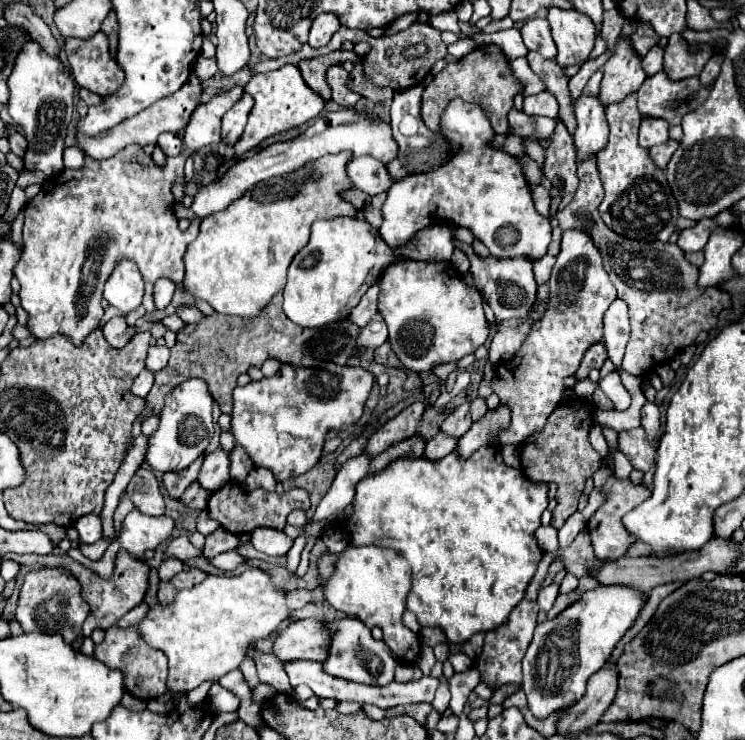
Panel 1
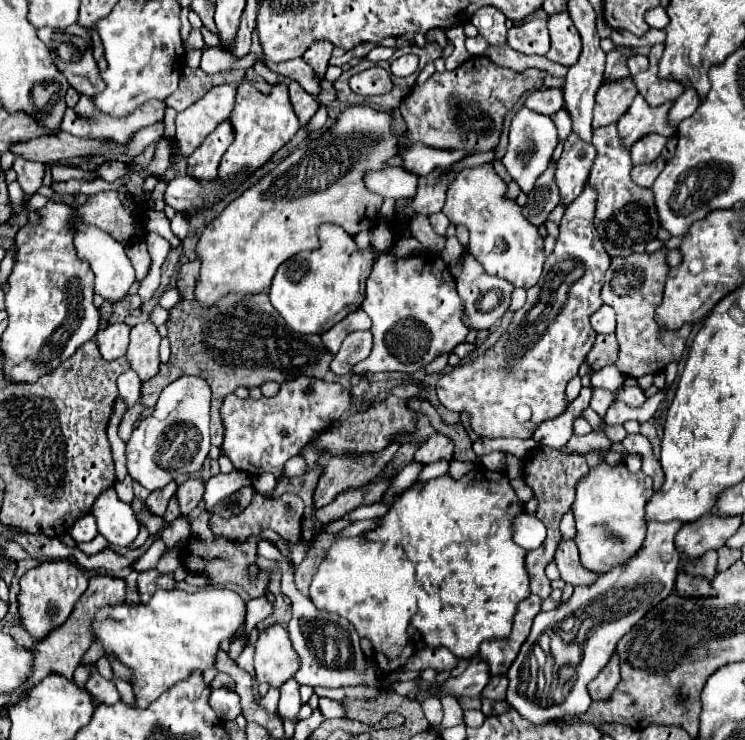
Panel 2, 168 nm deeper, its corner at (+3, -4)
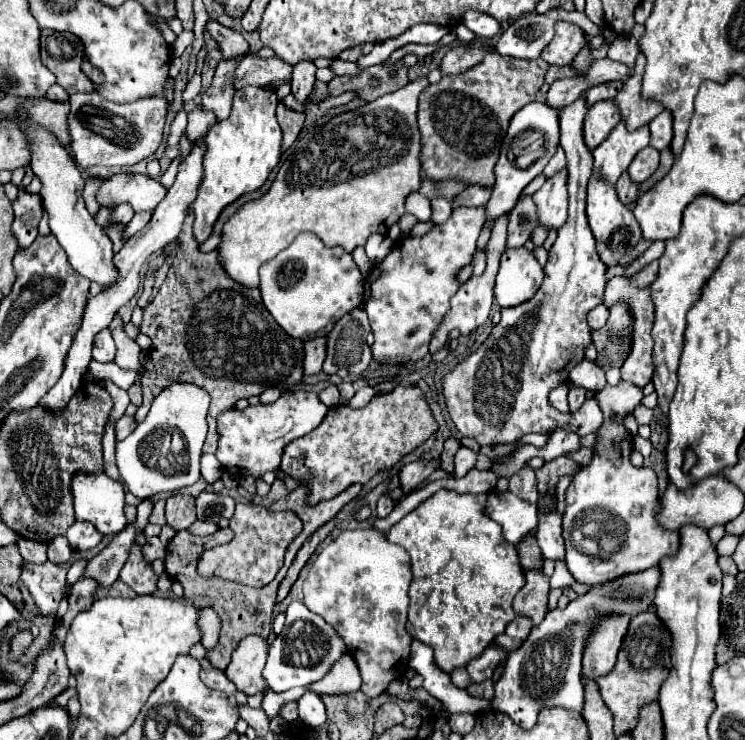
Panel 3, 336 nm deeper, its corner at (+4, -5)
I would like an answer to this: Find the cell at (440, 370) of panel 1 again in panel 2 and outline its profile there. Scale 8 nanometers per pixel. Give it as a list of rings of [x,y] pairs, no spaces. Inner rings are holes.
[[[443,353],[425,367],[427,374],[434,375],[442,371],[448,365],[449,354]]]

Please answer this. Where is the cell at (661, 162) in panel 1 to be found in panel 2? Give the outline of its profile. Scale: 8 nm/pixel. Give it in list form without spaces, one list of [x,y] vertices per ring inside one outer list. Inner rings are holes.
[[[658,158],[654,164],[640,164],[640,166],[634,166],[632,168],[632,178],[638,186],[642,188],[650,188],[654,184],[654,180],[658,178],[658,174],[662,172],[664,168],[664,160]]]

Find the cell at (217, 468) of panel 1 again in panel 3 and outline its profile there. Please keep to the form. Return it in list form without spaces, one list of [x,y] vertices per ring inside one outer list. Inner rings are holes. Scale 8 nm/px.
[[[177,493],[173,497],[167,499],[167,525],[171,525],[173,529],[181,531],[187,529],[195,519],[195,497],[187,495],[187,493]]]

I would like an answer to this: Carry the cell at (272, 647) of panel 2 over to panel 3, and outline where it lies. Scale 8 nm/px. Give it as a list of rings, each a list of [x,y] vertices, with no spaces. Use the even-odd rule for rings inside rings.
[[[249,635],[241,639],[237,649],[233,651],[231,663],[225,669],[225,675],[237,685],[237,689],[247,695],[265,693],[267,683],[261,677],[269,655],[269,641],[259,635]]]

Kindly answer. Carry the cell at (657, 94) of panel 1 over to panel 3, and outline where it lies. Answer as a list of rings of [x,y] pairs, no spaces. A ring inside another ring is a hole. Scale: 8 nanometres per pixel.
[[[621,121],[609,137],[593,151],[593,173],[605,175],[609,183],[615,183],[621,173],[627,171],[633,157],[649,145],[649,125],[643,125],[635,131],[629,131],[625,121]],[[615,171],[615,177],[613,177]]]

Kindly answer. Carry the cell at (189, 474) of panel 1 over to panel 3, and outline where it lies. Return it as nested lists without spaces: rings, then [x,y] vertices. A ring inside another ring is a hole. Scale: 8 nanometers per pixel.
[[[151,499],[141,501],[141,505],[137,507],[135,521],[131,525],[127,525],[125,531],[115,535],[111,539],[111,543],[89,561],[85,577],[97,579],[99,585],[113,585],[119,579],[119,571],[125,565],[129,551],[137,541],[137,535],[141,535],[145,525],[149,523],[151,511],[153,511],[153,501]]]

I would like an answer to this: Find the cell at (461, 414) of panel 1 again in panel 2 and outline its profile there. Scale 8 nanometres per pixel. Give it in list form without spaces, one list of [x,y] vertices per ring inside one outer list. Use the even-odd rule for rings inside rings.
[[[434,434],[432,438],[428,438],[414,454],[414,462],[418,464],[432,464],[438,460],[452,460],[452,450],[454,450],[454,442],[444,436],[444,434]]]

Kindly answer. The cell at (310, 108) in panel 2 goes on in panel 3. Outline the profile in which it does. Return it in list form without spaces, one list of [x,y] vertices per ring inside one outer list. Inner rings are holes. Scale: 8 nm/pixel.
[[[279,101],[277,119],[279,119],[279,125],[283,129],[283,149],[287,149],[299,137],[301,127],[305,123],[305,113],[297,113],[297,111],[289,109],[289,107],[285,107],[283,101]]]

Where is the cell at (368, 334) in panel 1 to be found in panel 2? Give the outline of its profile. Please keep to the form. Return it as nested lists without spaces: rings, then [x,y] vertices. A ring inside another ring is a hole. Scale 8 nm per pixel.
[[[354,330],[342,342],[342,348],[338,350],[334,360],[330,362],[330,370],[338,376],[346,376],[346,374],[350,374],[354,364],[368,358],[370,350],[372,350],[372,332]]]

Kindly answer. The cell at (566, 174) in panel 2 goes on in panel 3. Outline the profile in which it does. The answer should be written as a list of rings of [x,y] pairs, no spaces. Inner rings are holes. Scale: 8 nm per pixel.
[[[567,169],[557,171],[547,183],[533,195],[539,211],[539,223],[549,229],[559,229],[567,219]]]

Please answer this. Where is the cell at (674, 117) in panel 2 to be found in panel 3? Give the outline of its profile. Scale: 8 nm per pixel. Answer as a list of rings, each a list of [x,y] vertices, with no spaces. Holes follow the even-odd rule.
[[[667,109],[661,115],[657,115],[651,123],[651,145],[655,149],[665,149],[673,141],[673,113]]]

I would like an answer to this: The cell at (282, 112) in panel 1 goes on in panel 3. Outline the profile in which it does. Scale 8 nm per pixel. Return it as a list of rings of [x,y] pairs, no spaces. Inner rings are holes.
[[[249,85],[237,89],[229,119],[219,121],[209,129],[205,137],[205,181],[201,183],[201,191],[193,203],[193,233],[199,243],[209,237],[211,227],[217,221],[221,209],[245,193],[257,191],[267,181],[271,169],[279,163],[283,133],[275,115],[277,103],[279,99],[269,87]]]

